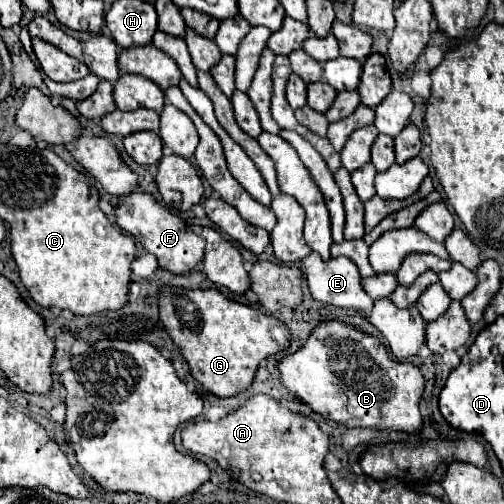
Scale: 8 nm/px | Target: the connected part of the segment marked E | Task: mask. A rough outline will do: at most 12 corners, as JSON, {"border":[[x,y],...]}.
{"border":[[303,258],[309,292],[323,304],[369,314],[373,300],[349,258]]}

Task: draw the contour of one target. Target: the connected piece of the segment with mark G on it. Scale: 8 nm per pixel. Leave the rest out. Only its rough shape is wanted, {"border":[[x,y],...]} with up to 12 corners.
{"border":[[161,286],[159,318],[217,398],[289,346],[287,326],[217,288]]}

